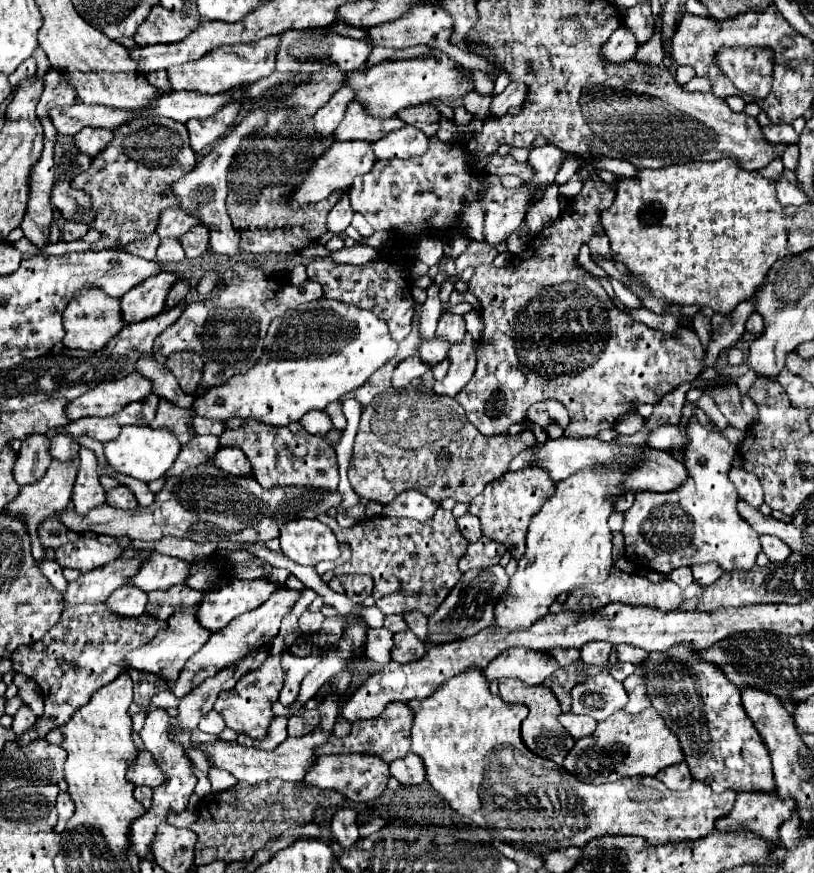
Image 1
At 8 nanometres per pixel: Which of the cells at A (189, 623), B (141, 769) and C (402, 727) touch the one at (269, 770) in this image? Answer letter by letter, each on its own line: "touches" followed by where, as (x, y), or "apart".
A: apart
B: apart
C: touches (321, 744)

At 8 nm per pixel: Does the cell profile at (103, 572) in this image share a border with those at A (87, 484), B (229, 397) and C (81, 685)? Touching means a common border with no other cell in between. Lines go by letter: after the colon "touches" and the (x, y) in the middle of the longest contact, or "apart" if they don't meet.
A: apart
B: apart
C: touches (84, 602)

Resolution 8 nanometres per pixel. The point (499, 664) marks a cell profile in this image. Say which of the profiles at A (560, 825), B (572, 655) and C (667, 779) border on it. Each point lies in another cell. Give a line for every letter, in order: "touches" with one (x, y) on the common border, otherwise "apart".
A: touches (485, 676)
B: touches (554, 658)
C: apart

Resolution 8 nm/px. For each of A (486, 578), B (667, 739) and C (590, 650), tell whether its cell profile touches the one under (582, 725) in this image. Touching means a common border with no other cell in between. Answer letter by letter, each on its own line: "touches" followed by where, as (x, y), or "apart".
A: apart
B: touches (589, 734)
C: apart

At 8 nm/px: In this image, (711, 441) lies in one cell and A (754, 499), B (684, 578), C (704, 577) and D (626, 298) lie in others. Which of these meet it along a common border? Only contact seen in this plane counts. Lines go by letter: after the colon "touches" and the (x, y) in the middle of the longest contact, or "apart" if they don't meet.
A: touches (732, 483)
B: touches (678, 566)
C: touches (708, 563)
D: apart

